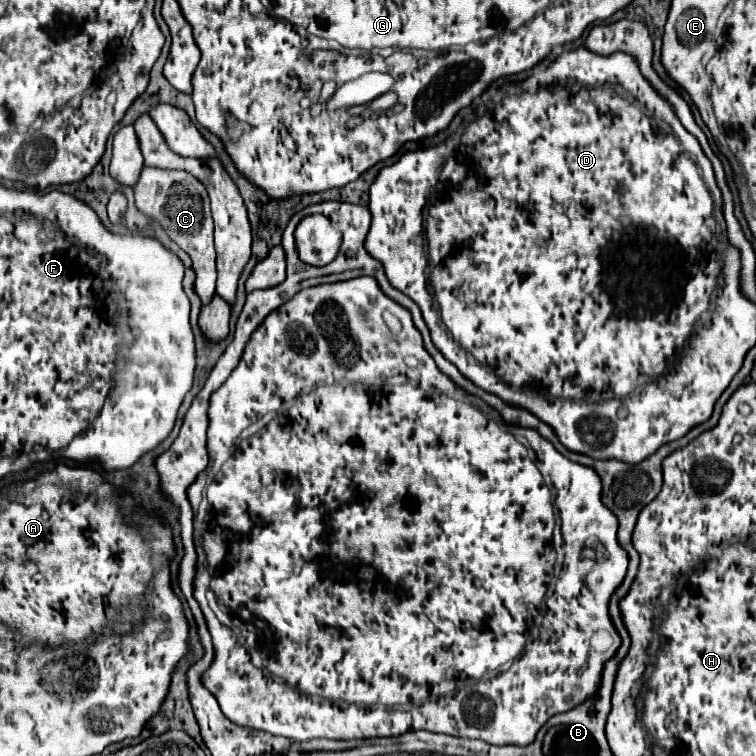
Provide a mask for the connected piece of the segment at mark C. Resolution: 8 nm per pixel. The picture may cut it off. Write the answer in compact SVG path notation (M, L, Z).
M144 166L140 180L134 186L136 208L146 216L158 220L168 236L184 250L194 262L196 276L216 276L216 256L214 256L214 238L212 238L212 216L210 200L204 184L194 180L192 174L180 170L162 170Z

